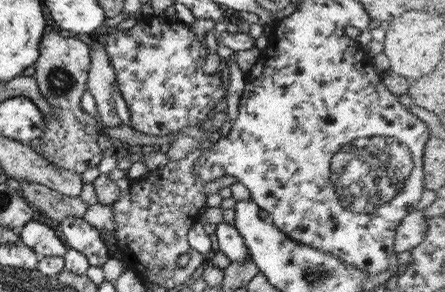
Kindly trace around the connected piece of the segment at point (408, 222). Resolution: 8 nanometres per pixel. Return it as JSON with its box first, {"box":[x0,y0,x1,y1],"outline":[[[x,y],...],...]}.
{"box":[393,209,427,253],"outline":[[[413,209],[412,213],[402,218],[402,221],[395,227],[393,248],[396,253],[409,251],[416,247],[425,236],[427,230],[427,219],[420,211]]]}

